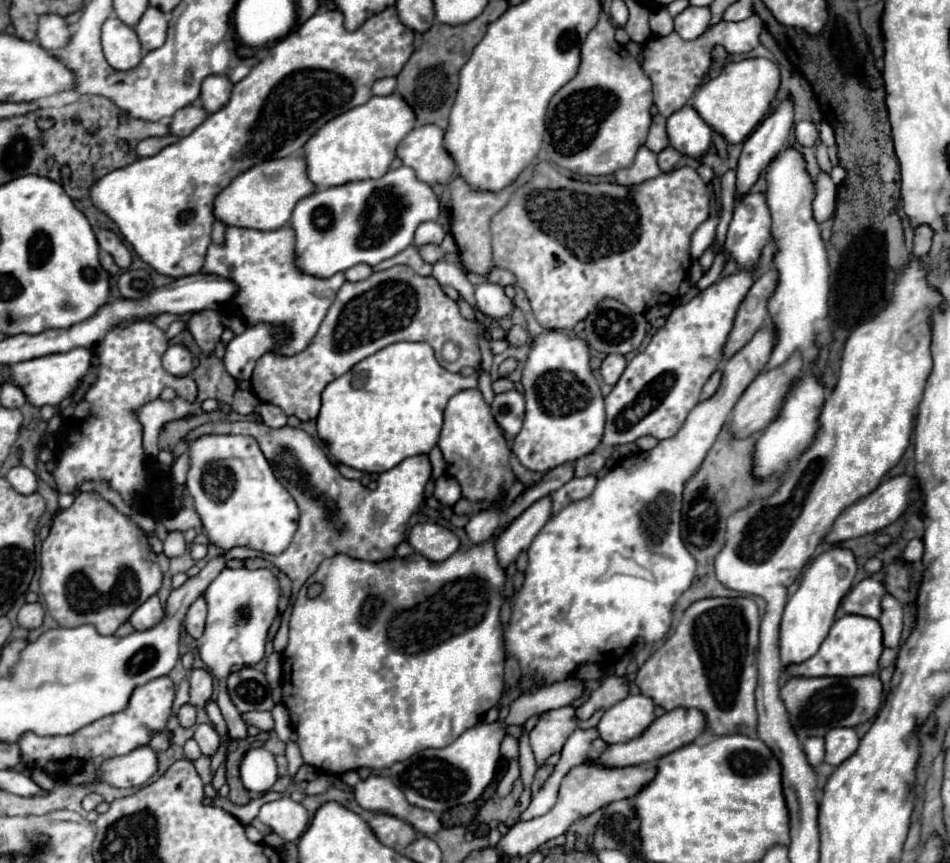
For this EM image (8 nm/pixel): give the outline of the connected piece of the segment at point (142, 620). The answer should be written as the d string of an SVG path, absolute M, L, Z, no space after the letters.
M152 595L146 603L142 603L132 615L130 615L130 625L136 629L136 631L146 631L150 627L154 627L160 619L164 617L164 609L158 601L156 595Z

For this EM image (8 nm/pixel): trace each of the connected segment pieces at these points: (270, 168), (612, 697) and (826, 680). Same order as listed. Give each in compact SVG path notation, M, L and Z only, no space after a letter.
M296 153L284 159L272 159L258 163L230 181L230 187L222 189L214 199L214 215L218 221L230 227L246 227L258 231L274 231L288 223L296 203L302 197L314 193L314 185L306 175L304 155Z
M616 675L606 677L600 683L600 687L596 687L580 707L576 707L576 715L580 721L586 721L594 715L594 711L608 709L626 695L628 695L628 683L624 677L616 677Z
M876 675L864 677L792 677L782 685L782 701L790 713L790 721L800 739L820 735L834 727L856 727L864 723L864 707L866 721L872 719L882 703L882 683Z

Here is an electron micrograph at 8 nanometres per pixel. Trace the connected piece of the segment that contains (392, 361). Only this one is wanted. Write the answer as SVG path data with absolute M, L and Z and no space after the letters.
M394 343L394 345L388 345L384 349L380 349L378 353L366 357L364 361L356 363L348 373L344 373L342 377L334 379L332 383L328 383L328 387L322 391L322 409L320 409L320 415L318 415L318 437L326 443L330 455L338 461L338 463L344 463L348 467L354 467L358 471L364 471L364 473L384 473L392 467L396 467L398 463L402 463L404 459L408 457L416 457L416 455L428 455L436 443L438 443L438 437L440 437L440 429L442 429L442 417L444 417L444 409L446 409L446 403L450 397L454 397L458 391L466 391L466 389L474 389L478 387L478 375L480 375L480 369L478 373L470 375L470 377L464 377L460 373L450 373L446 371L438 361L436 361L436 355L434 355L434 349L428 345L428 343Z

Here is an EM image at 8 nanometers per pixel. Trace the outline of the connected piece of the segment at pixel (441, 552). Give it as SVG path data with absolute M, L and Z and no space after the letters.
M433 522L414 525L410 529L408 543L416 549L416 553L424 555L430 561L444 561L460 547L458 537L450 529Z

